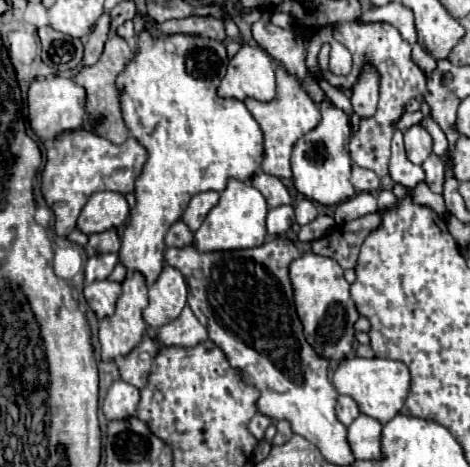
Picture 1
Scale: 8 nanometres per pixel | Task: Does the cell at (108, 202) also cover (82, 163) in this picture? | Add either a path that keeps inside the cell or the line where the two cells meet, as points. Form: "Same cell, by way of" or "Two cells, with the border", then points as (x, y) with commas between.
Two cells, with the border (77, 228), (79, 215), (87, 201), (91, 198), (91, 195), (101, 191), (112, 191), (125, 196)

